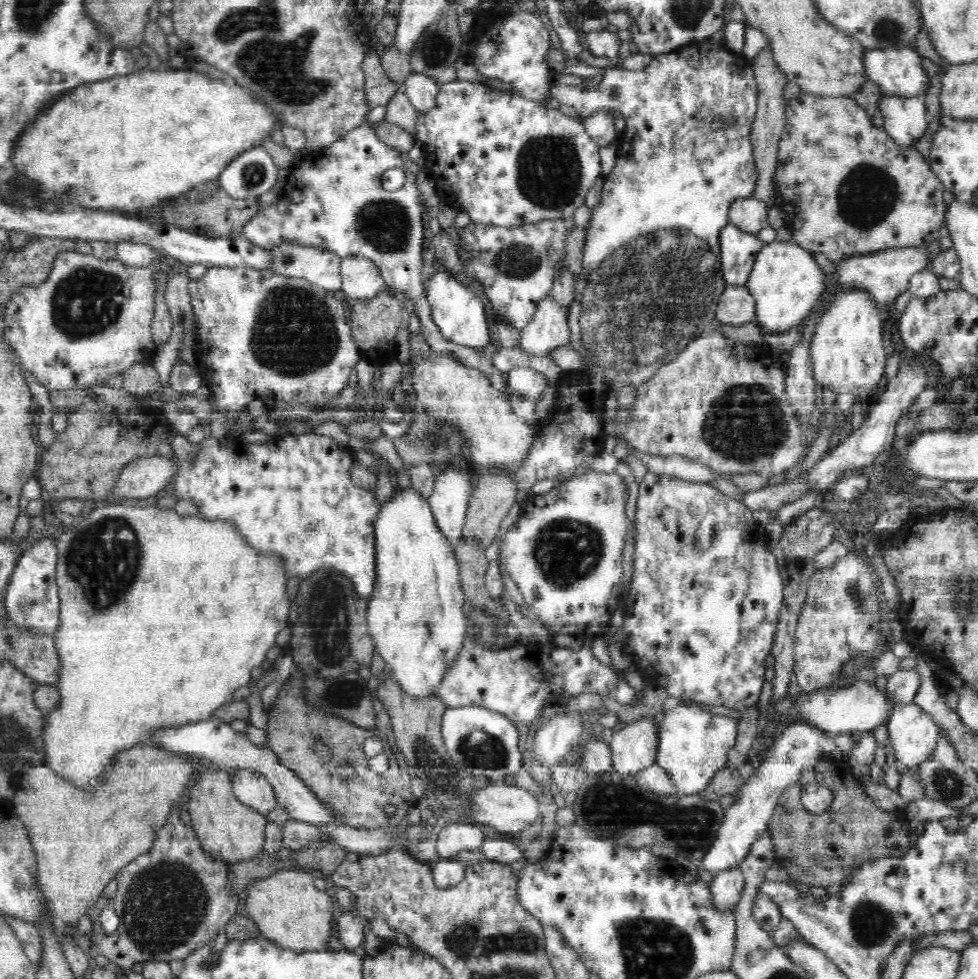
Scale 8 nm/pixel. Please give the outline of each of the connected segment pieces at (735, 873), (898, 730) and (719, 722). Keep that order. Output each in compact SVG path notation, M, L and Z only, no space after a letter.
M738 866L717 873L713 878L712 903L718 909L730 907L734 911L744 885L745 875Z
M916 703L894 709L887 727L896 761L910 768L929 761L933 756L940 729L930 714Z
M680 701L674 708L663 712L661 744L655 764L668 772L678 794L696 795L709 786L718 770L724 768L728 751L736 743L737 732L738 722L732 718L716 716L697 706L696 702Z

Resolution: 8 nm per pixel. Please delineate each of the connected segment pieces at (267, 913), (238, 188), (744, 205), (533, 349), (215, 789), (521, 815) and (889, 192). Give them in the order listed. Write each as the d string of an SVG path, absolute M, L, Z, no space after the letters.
M292 866L276 871L274 876L254 879L248 890L248 916L257 924L259 934L272 940L282 948L297 952L328 950L334 922L333 901L324 891L314 885L315 873L308 869Z
M254 147L226 165L218 185L235 199L258 198L276 184L278 169L264 147Z
M753 196L741 198L729 206L729 222L743 232L757 234L769 226L768 211L767 204Z
M546 297L532 320L520 331L522 350L528 355L548 356L548 352L569 344L571 334L567 317L551 297Z
M210 768L210 770L204 770L200 776L202 778L190 790L190 795L187 797L187 810L191 818L191 827L202 848L205 848L207 854L218 856L218 861L222 861L230 868L233 865L256 859L264 852L268 817L262 816L253 807L246 806L232 794L233 783L224 769Z
M494 784L494 786L482 788L482 790L476 790L471 794L470 799L473 800L472 809L476 809L476 813L469 821L484 828L493 827L499 832L521 832L540 816L536 796L515 784L510 786L508 784Z
M801 92L798 97L788 101L788 110L785 110L785 126L779 140L779 152L775 168L775 180L778 192L776 193L776 206L784 215L784 226L792 231L792 241L810 253L824 254L832 263L848 261L868 253L878 253L890 248L898 247L928 247L931 242L940 238L940 226L945 219L946 202L944 202L944 185L931 169L929 161L918 151L904 151L894 140L886 134L878 121L868 116L866 109L862 108L854 99L848 97L819 97L818 95Z

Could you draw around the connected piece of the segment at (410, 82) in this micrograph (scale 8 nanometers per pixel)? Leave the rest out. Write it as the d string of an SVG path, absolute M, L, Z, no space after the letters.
M412 72L412 74L406 76L403 88L409 98L409 103L420 114L425 113L430 107L434 106L439 84L434 78L426 74Z

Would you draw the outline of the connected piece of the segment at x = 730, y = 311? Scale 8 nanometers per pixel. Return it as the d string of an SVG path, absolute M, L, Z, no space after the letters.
M726 285L715 312L716 322L738 326L754 321L755 316L756 301L746 285Z

